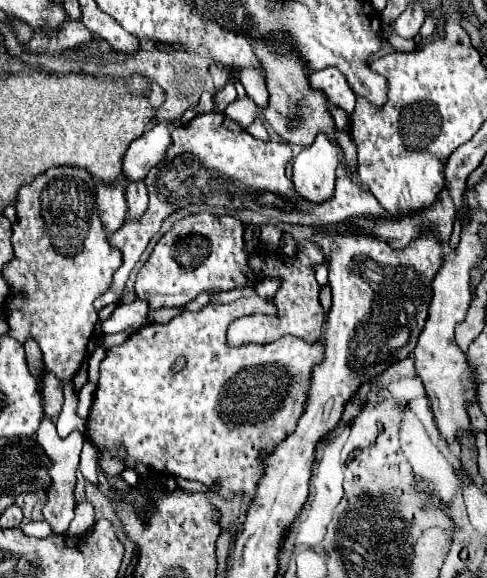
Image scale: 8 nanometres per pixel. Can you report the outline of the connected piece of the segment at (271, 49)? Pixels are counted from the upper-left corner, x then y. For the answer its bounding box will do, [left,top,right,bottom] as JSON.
[225,38,335,146]

